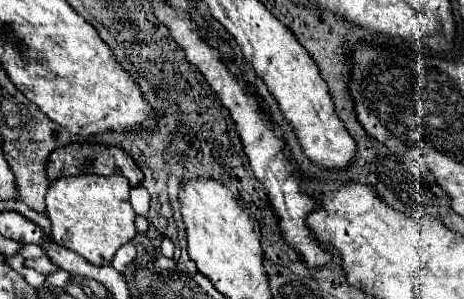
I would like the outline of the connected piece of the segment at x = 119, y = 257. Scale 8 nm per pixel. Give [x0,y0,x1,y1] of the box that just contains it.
[112,243,136,275]

